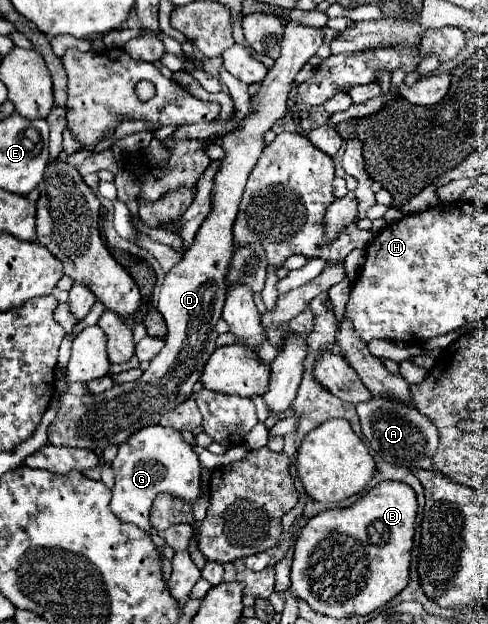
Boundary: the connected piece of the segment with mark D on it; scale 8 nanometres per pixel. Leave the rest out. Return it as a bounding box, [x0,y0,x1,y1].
[48,23,322,449]

